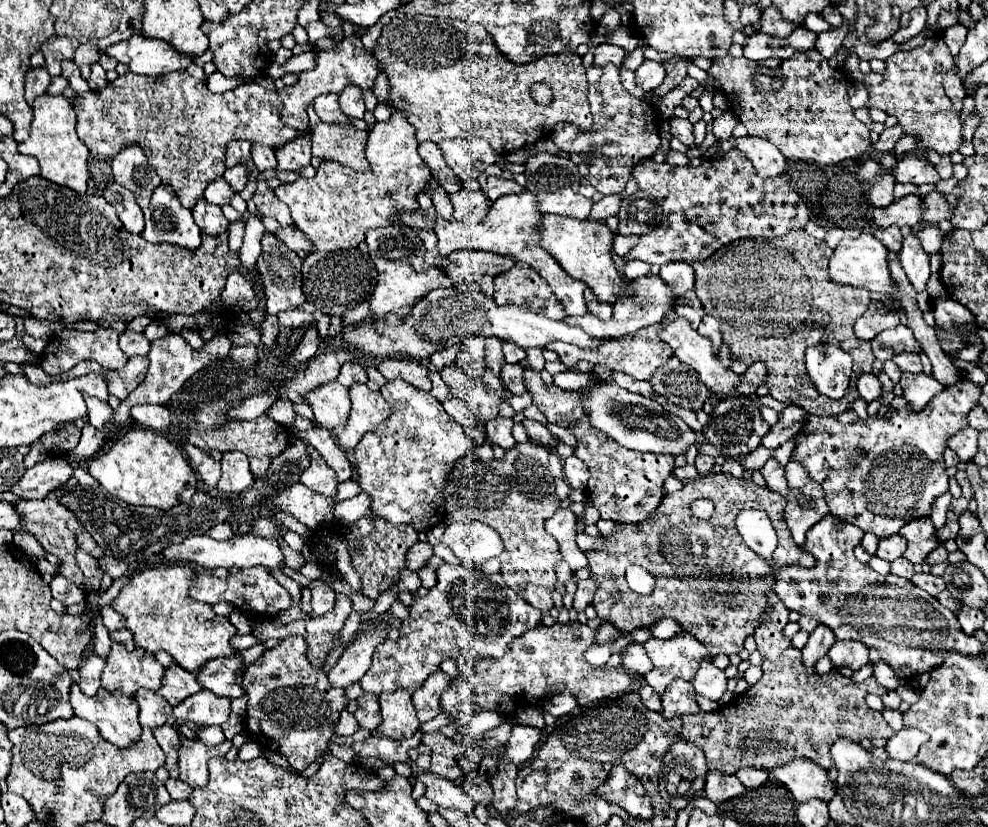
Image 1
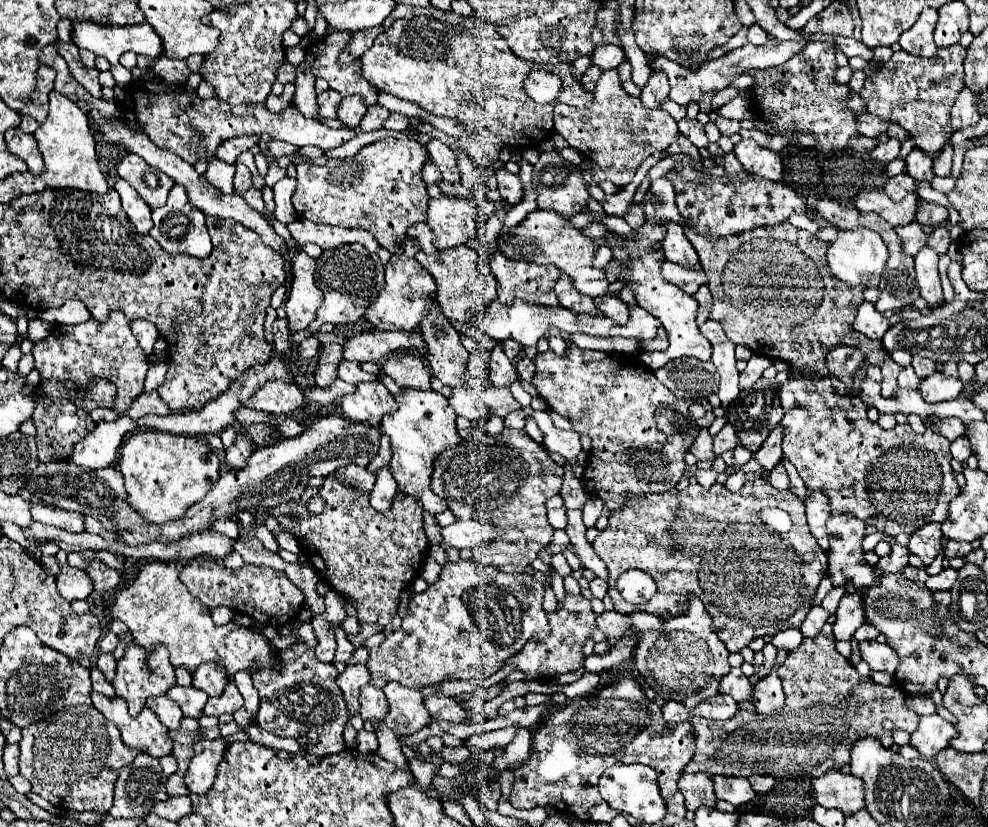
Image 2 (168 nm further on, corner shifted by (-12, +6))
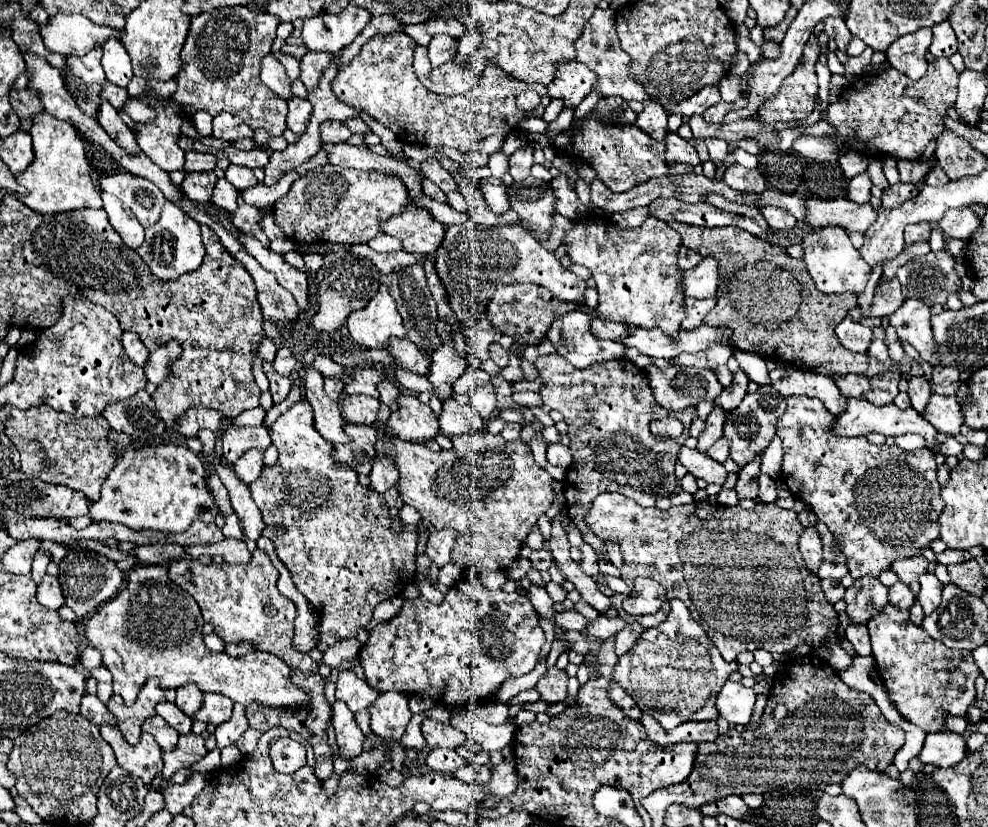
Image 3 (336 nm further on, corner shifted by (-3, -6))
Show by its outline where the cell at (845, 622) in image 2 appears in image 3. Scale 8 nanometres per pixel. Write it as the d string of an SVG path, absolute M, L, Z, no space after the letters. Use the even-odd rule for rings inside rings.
M866 575L854 579L854 583L846 589L844 595L846 613L850 623L866 625L872 615L878 615L888 605L888 587L884 587L876 577Z

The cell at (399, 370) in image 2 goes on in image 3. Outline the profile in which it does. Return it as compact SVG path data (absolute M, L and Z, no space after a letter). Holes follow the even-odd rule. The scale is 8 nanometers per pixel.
M382 381L382 383L378 383L376 385L376 389L378 389L378 393L380 393L380 403L384 403L384 405L388 405L390 407L390 411L396 411L396 407L398 407L398 403L396 403L396 397L400 395L400 391L398 391L398 387L394 385L394 383L390 383L390 381Z

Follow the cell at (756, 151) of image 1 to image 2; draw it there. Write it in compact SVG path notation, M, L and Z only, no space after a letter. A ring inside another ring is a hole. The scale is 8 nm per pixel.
M741 139L733 151L735 151L739 163L747 171L753 171L771 181L781 181L783 161L781 161L779 153L757 145L753 139Z

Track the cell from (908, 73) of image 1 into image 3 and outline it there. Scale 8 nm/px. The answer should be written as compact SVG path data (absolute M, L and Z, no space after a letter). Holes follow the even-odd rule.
M946 57L928 63L922 79L912 81L896 69L886 69L876 75L864 75L840 93L836 103L828 105L826 121L836 129L842 141L866 157L898 157L918 159L928 141L938 139L944 131L942 115L954 107L958 91L958 73Z

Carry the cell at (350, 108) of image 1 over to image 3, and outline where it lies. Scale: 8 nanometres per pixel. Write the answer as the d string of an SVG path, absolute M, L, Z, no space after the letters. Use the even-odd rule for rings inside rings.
M324 121L320 125L322 143L344 143L352 137L348 127L342 121Z

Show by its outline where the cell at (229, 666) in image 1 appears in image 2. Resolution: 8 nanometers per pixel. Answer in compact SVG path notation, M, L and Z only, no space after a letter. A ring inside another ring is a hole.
M203 663L193 671L193 685L203 689L207 695L217 697L225 689L225 683L229 683L229 675L217 667L217 663Z

